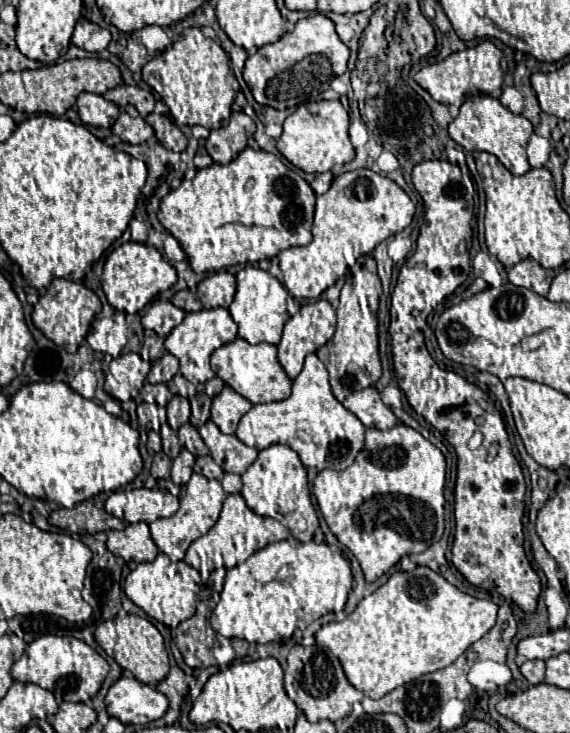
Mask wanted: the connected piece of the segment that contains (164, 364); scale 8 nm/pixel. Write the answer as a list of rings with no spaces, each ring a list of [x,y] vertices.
[[[165,352],[163,358],[152,364],[147,381],[151,384],[168,383],[177,372],[179,372],[179,360],[169,352]]]

